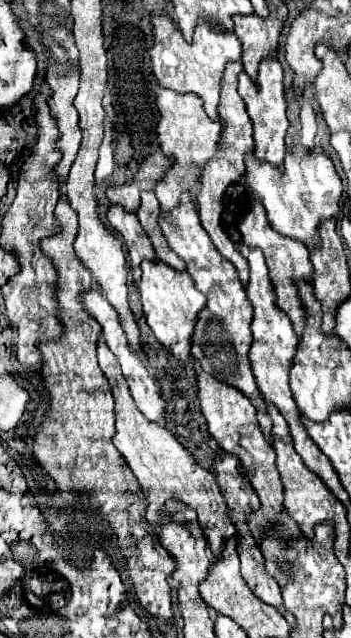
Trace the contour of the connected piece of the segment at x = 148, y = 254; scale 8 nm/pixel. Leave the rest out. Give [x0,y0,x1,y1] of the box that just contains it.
[108,206,156,280]

